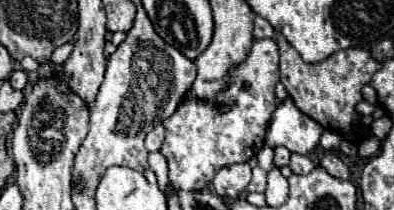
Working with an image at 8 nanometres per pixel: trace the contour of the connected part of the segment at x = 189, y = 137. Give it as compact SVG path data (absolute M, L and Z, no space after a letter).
M263 38L263 40L253 40L253 46L249 50L247 60L233 68L229 72L229 88L221 94L217 94L215 104L233 104L233 108L229 112L219 112L215 106L207 104L207 102L199 102L197 98L189 96L177 110L173 116L169 116L163 126L165 126L165 142L161 146L161 154L167 158L169 164L169 180L177 190L203 190L209 186L209 182L213 180L213 176L217 174L217 170L237 164L237 162L247 162L249 158L253 158L265 142L265 130L269 124L269 118L273 114L273 110L277 108L277 100L275 100L275 84L279 82L279 50L277 50L277 42L273 38Z

